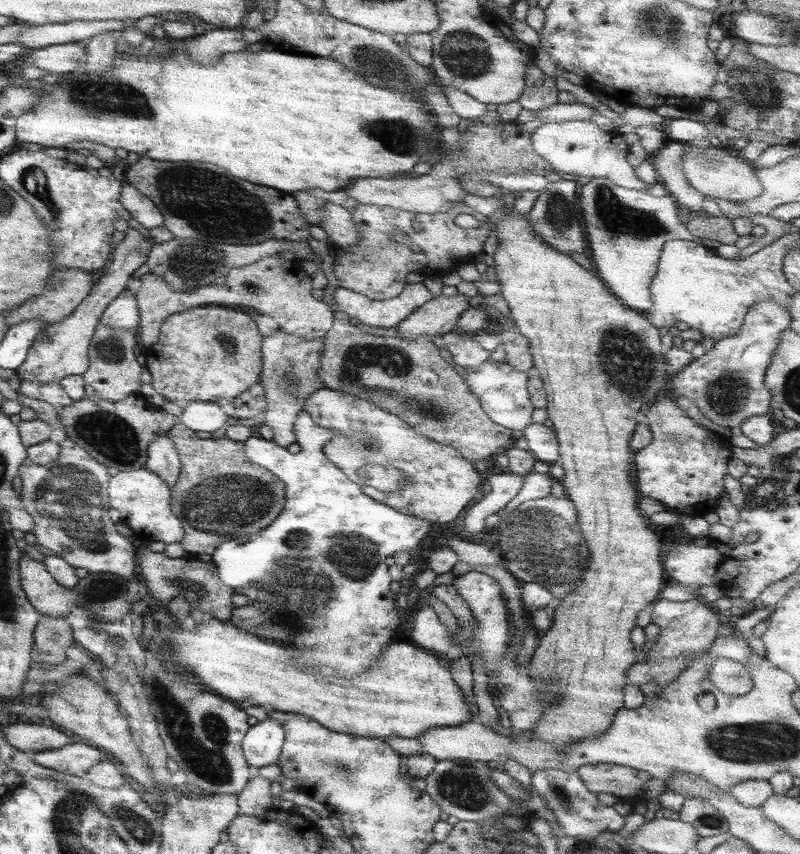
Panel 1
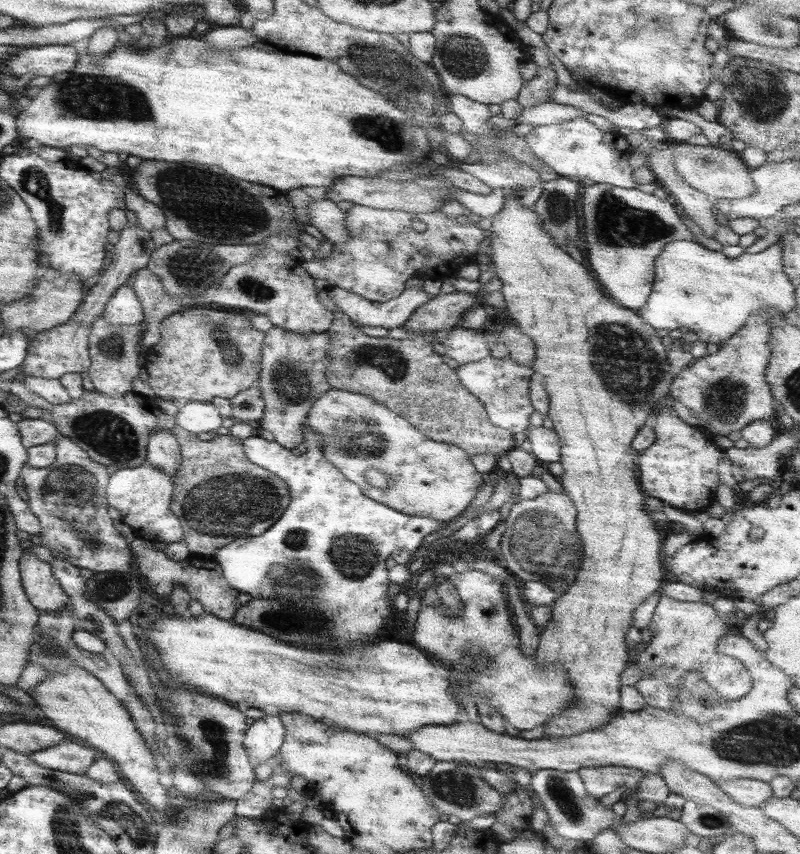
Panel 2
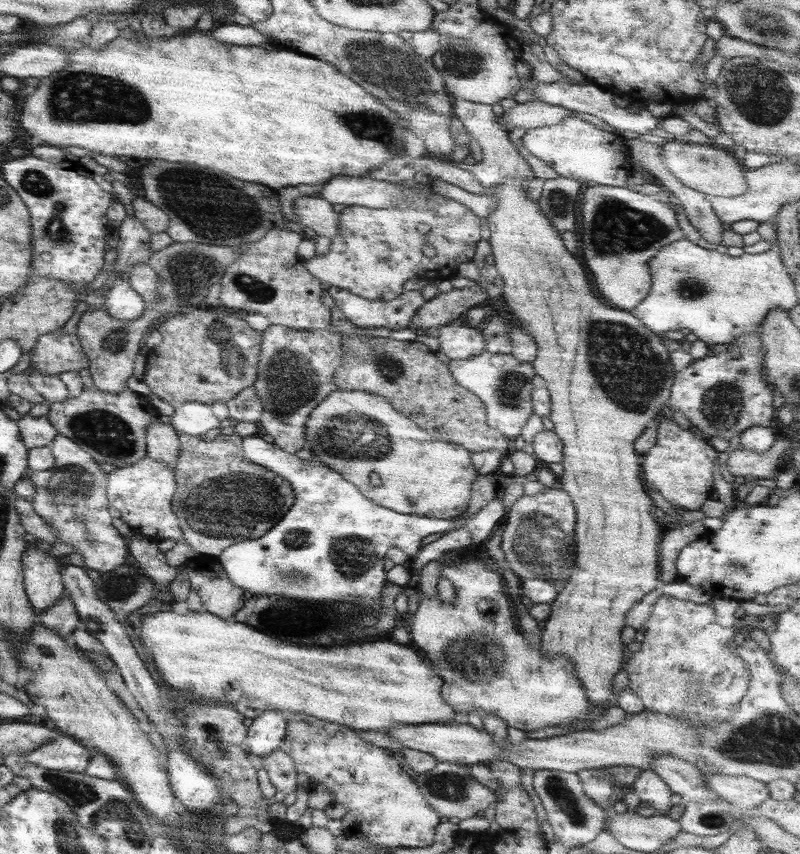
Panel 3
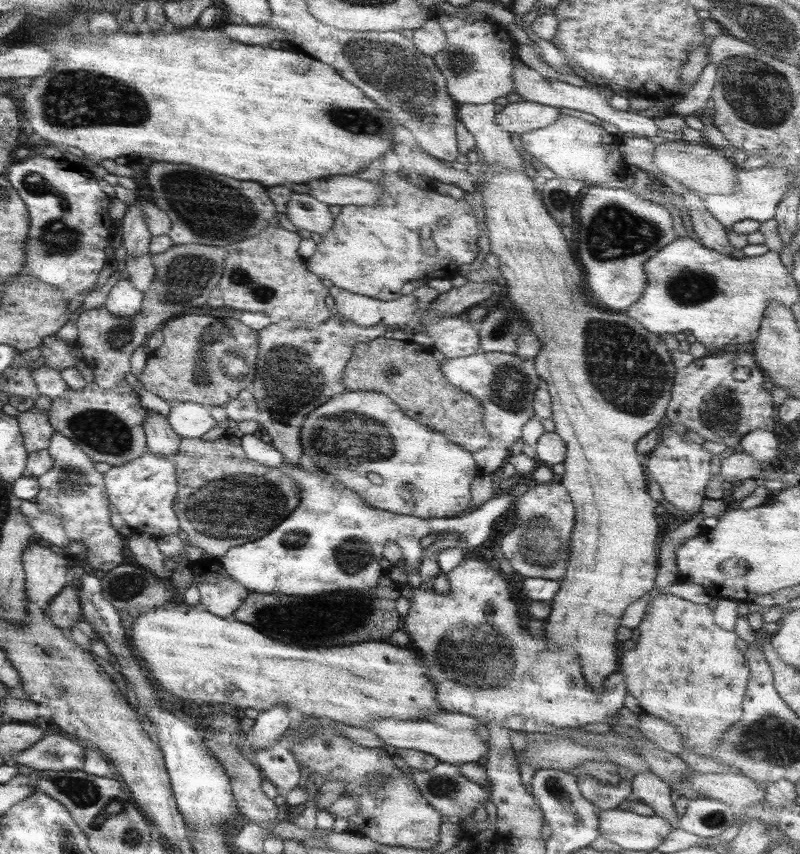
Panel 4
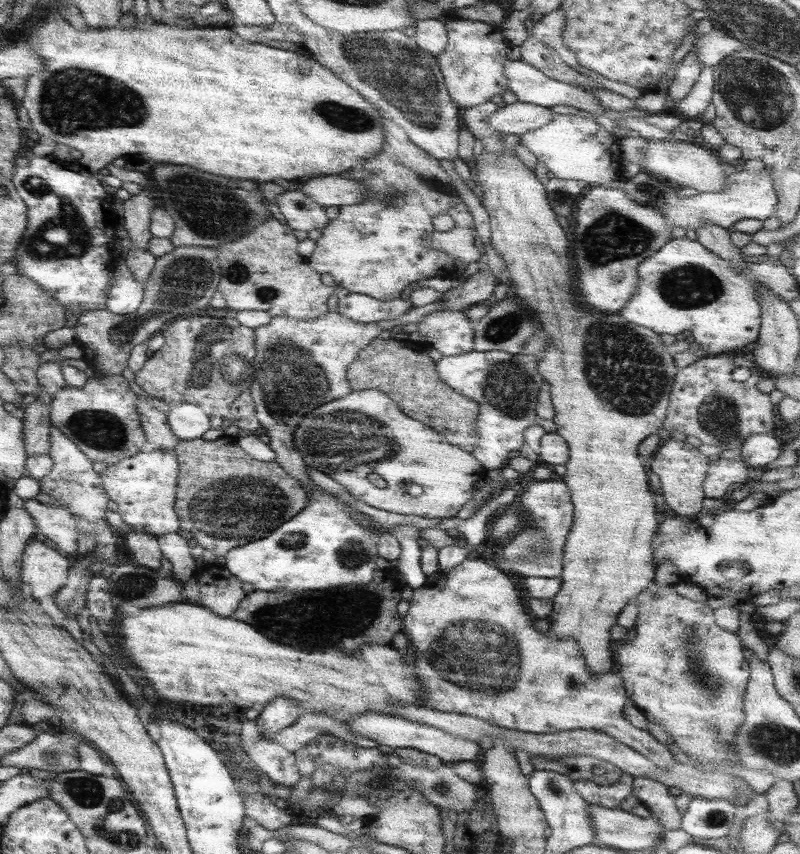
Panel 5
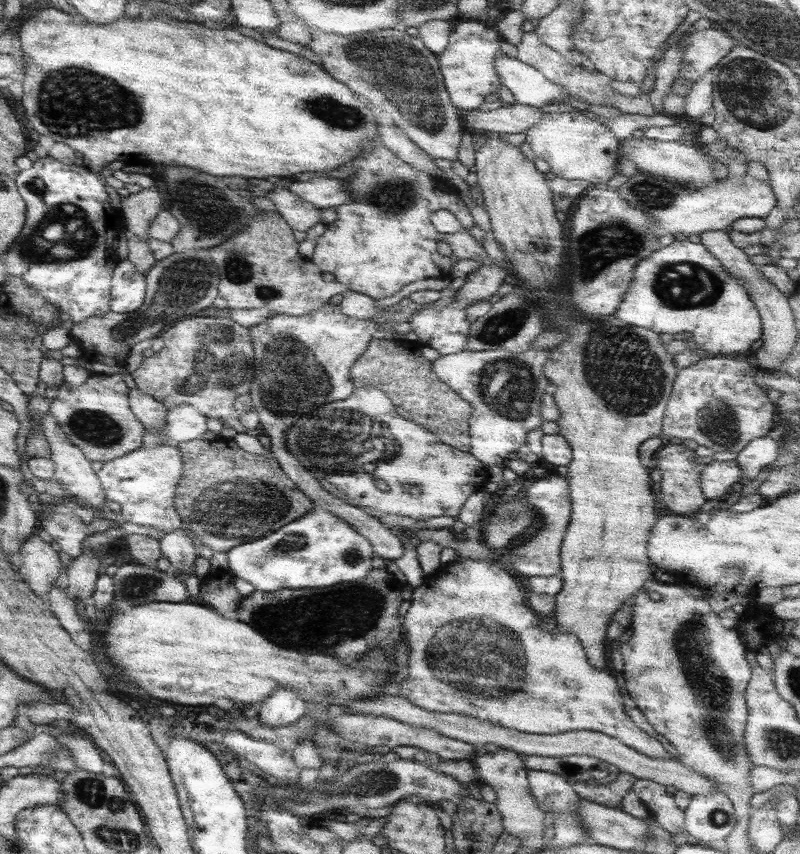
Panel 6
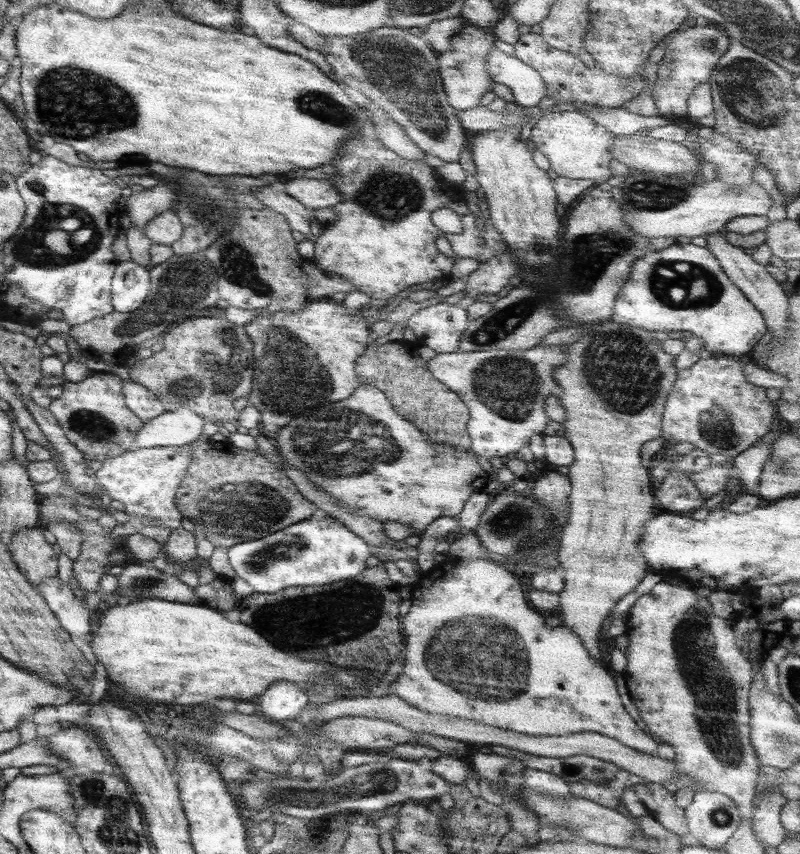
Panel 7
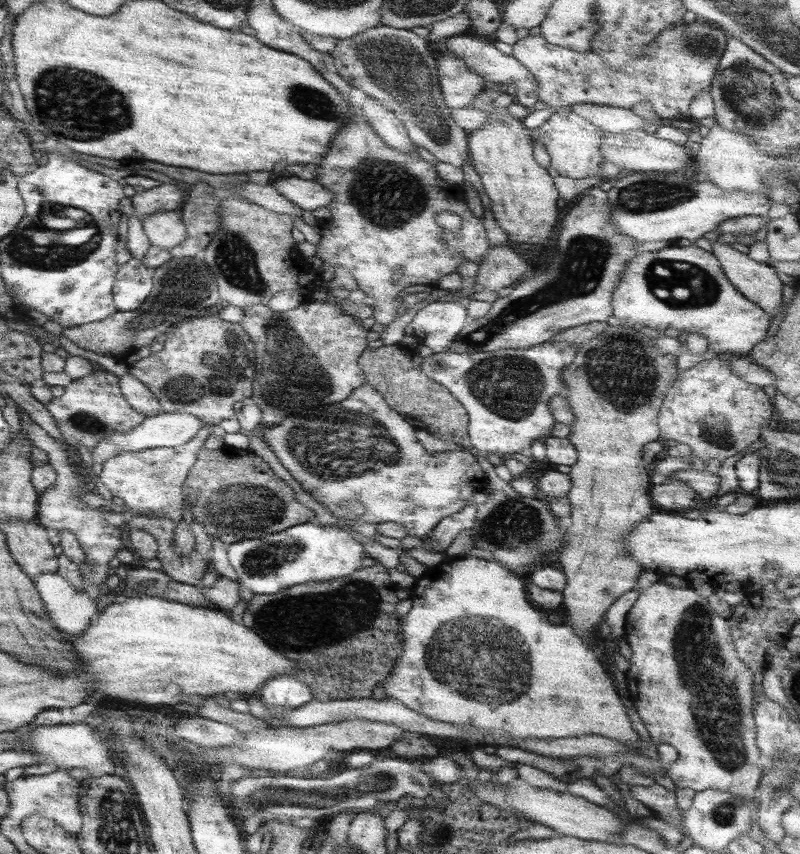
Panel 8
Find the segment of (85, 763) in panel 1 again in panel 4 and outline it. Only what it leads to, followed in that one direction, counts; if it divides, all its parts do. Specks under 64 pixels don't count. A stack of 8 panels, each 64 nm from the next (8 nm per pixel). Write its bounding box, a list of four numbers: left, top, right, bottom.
[11,734,85,772]

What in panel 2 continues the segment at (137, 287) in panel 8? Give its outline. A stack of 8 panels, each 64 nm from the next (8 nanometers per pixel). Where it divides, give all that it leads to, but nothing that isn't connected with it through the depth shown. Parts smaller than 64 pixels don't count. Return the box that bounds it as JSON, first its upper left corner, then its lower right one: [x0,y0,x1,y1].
[101,283,143,325]

